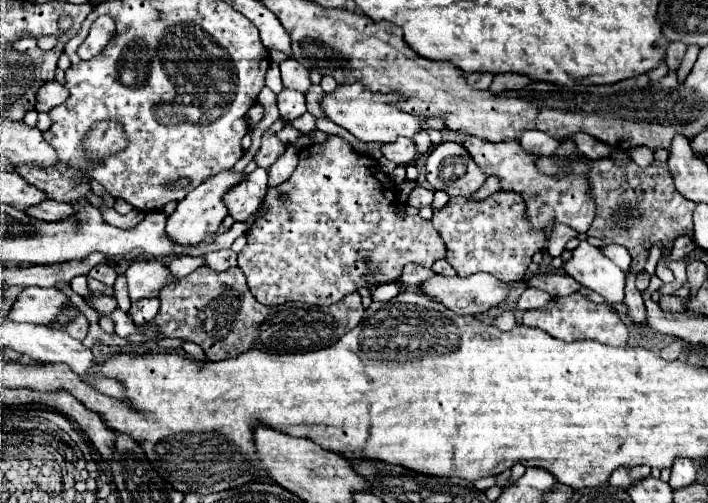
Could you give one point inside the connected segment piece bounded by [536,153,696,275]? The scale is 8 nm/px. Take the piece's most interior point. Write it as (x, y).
(638, 208)

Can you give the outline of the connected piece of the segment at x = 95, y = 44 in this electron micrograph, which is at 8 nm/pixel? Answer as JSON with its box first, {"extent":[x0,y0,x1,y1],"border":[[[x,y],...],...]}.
{"extent":[80,17,114,59],"border":[[[98,17],[92,23],[92,29],[86,37],[86,41],[82,43],[82,51],[80,51],[80,59],[92,59],[96,57],[112,39],[114,35],[114,21],[110,17]]]}

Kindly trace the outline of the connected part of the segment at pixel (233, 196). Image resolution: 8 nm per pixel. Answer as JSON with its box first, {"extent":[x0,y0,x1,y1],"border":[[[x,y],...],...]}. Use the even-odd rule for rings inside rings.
{"extent":[224,167,268,221],"border":[[[256,167],[250,175],[246,175],[242,183],[232,187],[232,191],[224,195],[228,213],[236,221],[246,221],[250,215],[254,215],[260,209],[264,195],[268,191],[266,181],[268,181],[268,171],[262,167]]]}

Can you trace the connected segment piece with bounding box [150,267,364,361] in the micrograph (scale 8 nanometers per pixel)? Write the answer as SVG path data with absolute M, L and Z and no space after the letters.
M198 267L188 277L168 283L158 297L162 305L150 323L156 325L164 337L180 337L198 343L206 351L208 361L224 361L250 349L264 353L306 353L324 349L352 331L364 315L358 293L346 295L326 309L306 309L298 303L266 307L250 293L246 275L238 267L224 273Z

